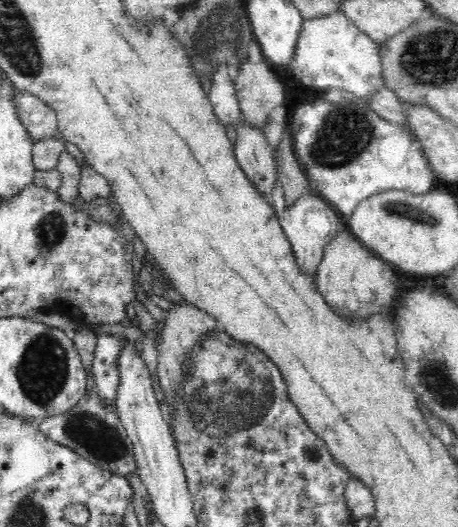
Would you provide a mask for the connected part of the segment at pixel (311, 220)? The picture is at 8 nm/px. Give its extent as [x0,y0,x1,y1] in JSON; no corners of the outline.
[281,187,344,276]

